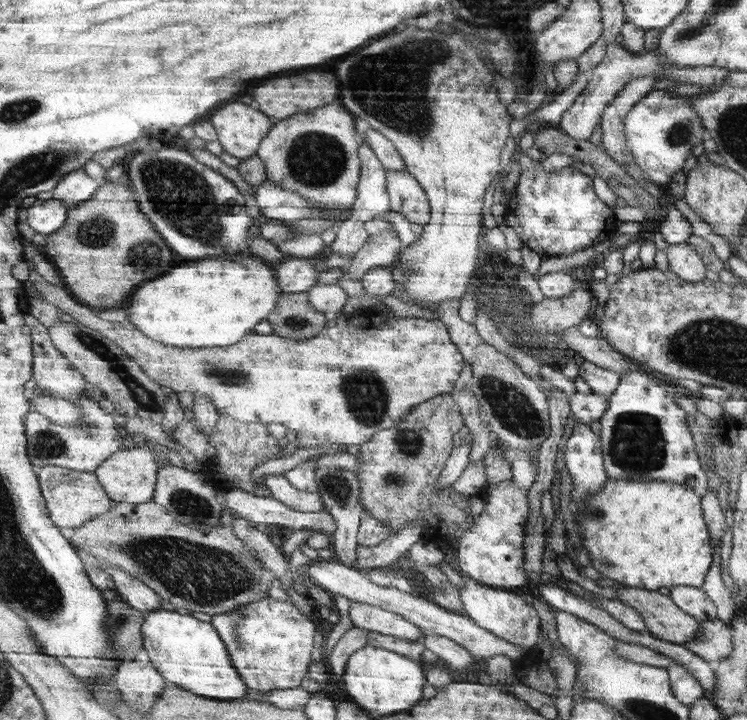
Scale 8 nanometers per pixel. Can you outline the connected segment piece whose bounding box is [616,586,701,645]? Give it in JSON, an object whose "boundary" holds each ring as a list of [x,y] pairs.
{"boundary":[[[627,586],[617,589],[616,594],[619,601],[641,613],[648,631],[656,638],[685,645],[701,632],[697,617],[684,612],[670,596]]]}

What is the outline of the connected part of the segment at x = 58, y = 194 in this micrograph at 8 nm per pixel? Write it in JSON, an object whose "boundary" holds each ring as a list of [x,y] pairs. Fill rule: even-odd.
{"boundary":[[[77,170],[61,179],[53,190],[53,198],[62,200],[68,207],[74,207],[80,202],[91,200],[101,187],[101,182],[91,178],[85,170]]]}

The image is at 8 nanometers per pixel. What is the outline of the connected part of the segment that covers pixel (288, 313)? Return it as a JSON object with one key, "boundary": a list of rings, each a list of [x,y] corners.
{"boundary":[[[308,292],[304,293],[283,293],[279,299],[276,309],[267,318],[273,327],[273,332],[279,336],[290,339],[312,339],[324,332],[331,315],[315,310],[311,304]]]}

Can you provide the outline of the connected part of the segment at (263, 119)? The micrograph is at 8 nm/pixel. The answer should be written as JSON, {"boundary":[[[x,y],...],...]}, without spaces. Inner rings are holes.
{"boundary":[[[230,102],[213,114],[212,124],[224,151],[245,161],[258,155],[263,139],[273,129],[269,116],[243,102]]]}

